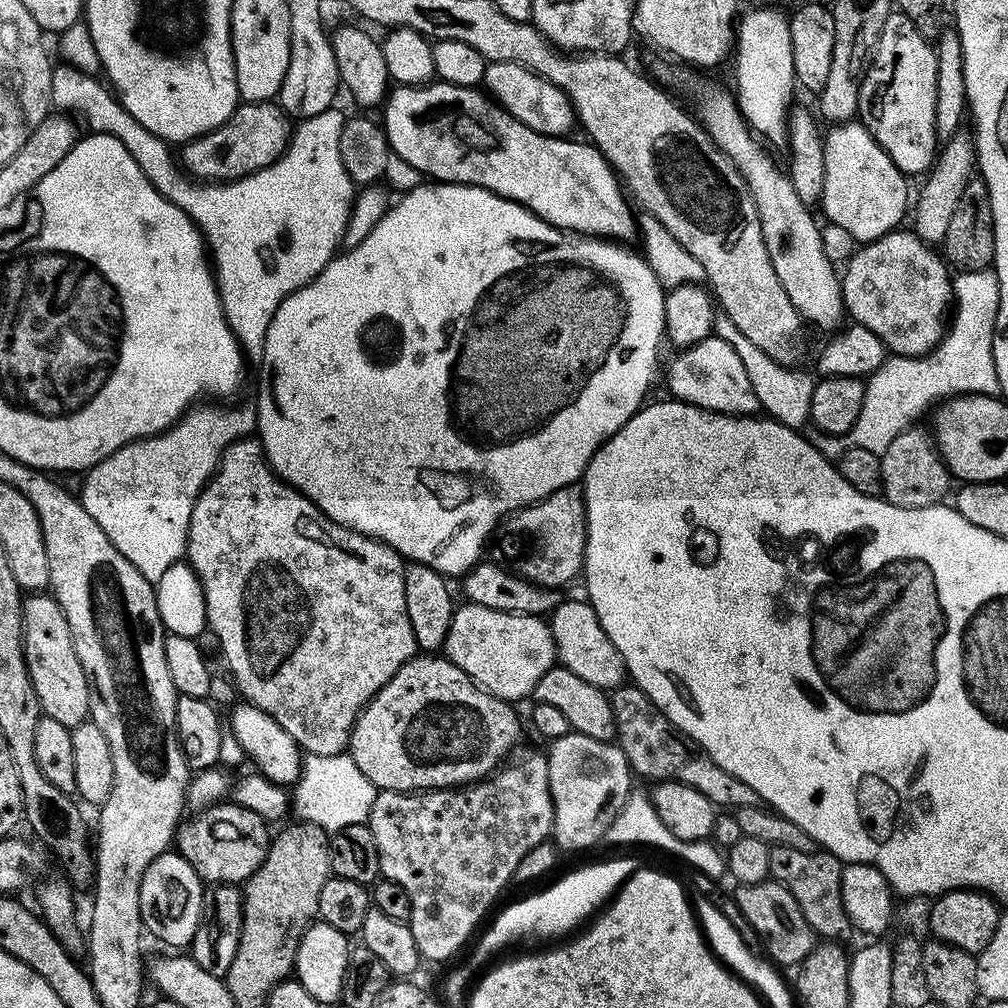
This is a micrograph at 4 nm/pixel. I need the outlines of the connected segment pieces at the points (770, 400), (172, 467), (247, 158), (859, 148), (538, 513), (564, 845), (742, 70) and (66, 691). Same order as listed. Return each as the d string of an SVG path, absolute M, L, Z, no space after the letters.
M722 311L716 313L714 335L719 340L725 340L734 350L734 354L742 358L742 366L746 366L746 375L750 378L750 386L754 386L754 394L758 394L761 409L771 419L777 420L782 426L797 430L803 429L803 424L809 423L810 398L818 383L817 377L811 371L808 373L784 368L774 362L774 358L762 354L762 350L758 350L758 346L754 346L754 342L750 342L750 338L746 338L746 334L742 334L742 330L738 330L738 326L734 326L734 322L730 322L730 318Z
M251 403L244 404L241 408L200 407L193 406L189 408L181 419L177 420L171 428L166 429L164 432L159 432L156 436L146 436L138 440L133 440L132 443L122 446L114 454L107 456L102 462L98 462L92 468L87 469L86 475L83 477L83 479L85 478L84 489L79 489L78 492L80 502L84 505L86 514L90 514L90 518L94 518L94 522L98 522L98 526L102 526L106 538L110 538L110 542L114 542L114 546L118 551L140 571L142 578L149 580L153 586L159 582L162 574L166 574L166 570L170 570L172 564L177 563L185 555L188 542L188 527L190 526L190 514L194 510L194 502L199 498L202 489L207 486L208 479L215 472L216 465L219 464L220 457L224 455L224 451L236 440L251 437L257 431L256 409Z
M244 102L232 111L222 126L187 141L178 152L178 163L187 175L200 182L240 180L279 160L288 148L293 129L279 103Z
M845 122L829 127L824 137L824 153L826 154L826 186L822 190L819 207L824 208L825 218L830 223L837 224L846 235L860 240L856 242L877 240L887 232L897 231L901 227L900 219L903 218L904 211L906 216L910 208L909 181L904 173L898 170L898 166L890 162L882 146L878 146L878 142L865 130L864 125L859 122Z
M567 484L564 488L554 490L545 500L536 504L527 504L516 512L509 512L500 521L495 533L494 544L500 551L499 563L509 568L511 572L537 584L543 588L563 589L563 584L568 584L572 579L581 575L584 567L584 551L586 542L586 506L584 505L583 491L576 484Z
M568 732L562 738L551 741L547 749L547 776L550 778L551 798L554 802L555 816L552 824L553 843L561 851L586 850L598 843L608 833L614 818L628 800L632 792L630 778L632 771L628 759L620 746L613 741L590 738L580 732Z
M752 8L743 16L734 28L736 102L744 121L761 141L783 145L788 139L788 114L796 84L788 16L776 8Z
M32 594L24 601L24 657L41 713L70 730L85 723L92 708L92 686L74 650L70 622L51 594Z

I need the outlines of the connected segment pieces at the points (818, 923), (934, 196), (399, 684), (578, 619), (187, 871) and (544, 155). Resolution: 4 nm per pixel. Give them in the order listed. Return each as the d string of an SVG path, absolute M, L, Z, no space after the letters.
M790 846L770 847L769 877L776 880L790 894L794 894L794 902L798 902L798 910L802 910L802 918L812 927L817 937L828 942L843 941L847 932L851 933L853 927L846 909L842 904L842 872L845 865L830 852L817 850L790 850Z
M968 130L955 132L949 140L943 141L936 157L936 163L927 173L924 185L920 188L920 197L915 197L914 211L911 213L911 231L915 232L919 240L923 240L929 246L943 245L946 238L946 230L950 227L950 217L954 210L958 210L962 190L974 178L978 165L976 162L976 141L973 133Z
M417 654L406 661L398 674L364 707L352 724L347 751L358 770L370 778L377 790L423 792L433 788L458 788L491 776L513 755L521 741L520 720L512 708L515 707L509 701L499 700L473 682L454 661L440 654Z
M561 599L560 603L550 613L552 637L556 643L556 659L570 674L578 674L590 686L598 686L605 690L620 687L626 680L626 669L622 654L610 642L606 630L598 622L598 614L594 614L587 599Z
M169 850L164 852L142 874L140 887L140 922L152 936L157 936L164 944L169 944L169 949L184 950L189 947L198 930L198 922L202 914L202 898L206 885L200 876L182 858L179 852Z
M443 82L393 87L382 105L383 112L382 127L391 153L405 159L424 178L446 184L470 184L473 188L485 188L495 196L529 208L535 216L565 232L607 238L613 242L632 242L628 240L637 239L638 220L635 215L632 217L633 205L612 165L596 149L595 144L579 144L573 138L563 136L544 136L518 122L518 118L511 116L483 91Z

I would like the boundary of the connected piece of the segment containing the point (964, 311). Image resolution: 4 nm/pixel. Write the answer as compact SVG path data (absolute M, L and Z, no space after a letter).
M995 271L960 272L953 279L952 295L954 315L937 348L927 356L889 355L880 363L878 370L867 377L862 410L848 435L828 436L817 432L811 435L812 444L824 457L837 461L846 449L853 447L883 455L890 442L913 427L928 407L931 409L957 396L996 396L999 393L992 353L994 318L998 310L998 278Z

